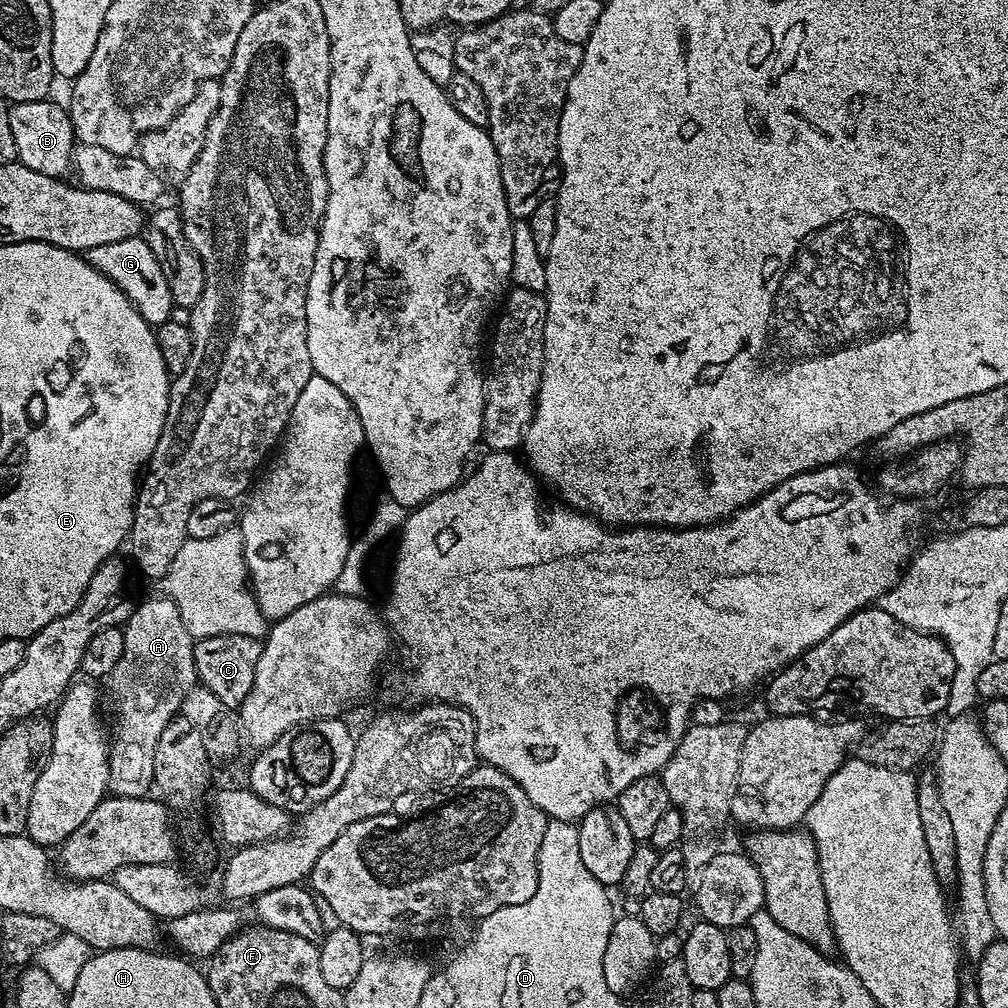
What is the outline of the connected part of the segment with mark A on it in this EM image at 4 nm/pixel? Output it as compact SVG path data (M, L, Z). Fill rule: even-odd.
M157 594L149 600L144 600L135 605L132 615L127 623L123 625L124 637L126 638L126 650L122 650L122 659L119 660L118 666L114 666L114 670L106 678L106 685L112 691L112 700L116 703L116 737L113 735L110 740L108 749L108 786L113 796L143 796L149 795L150 789L154 784L154 754L158 746L158 738L162 738L162 730L166 730L166 726L181 711L183 700L190 694L192 688L198 684L196 679L196 667L194 666L194 650L192 645L194 637L186 630L186 622L182 622L182 618L178 614L178 606L167 596Z

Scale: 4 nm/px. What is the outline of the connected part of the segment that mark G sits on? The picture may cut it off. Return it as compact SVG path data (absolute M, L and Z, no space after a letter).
M140 236L122 242L110 242L107 246L94 246L87 252L86 259L94 270L101 272L118 290L124 292L147 324L159 326L173 319L174 305L166 274L162 274L162 266L158 266L154 250L150 250L148 243Z

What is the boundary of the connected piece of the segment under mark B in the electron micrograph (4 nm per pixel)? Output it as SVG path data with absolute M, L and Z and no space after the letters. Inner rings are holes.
M49 98L38 102L12 104L8 110L8 118L10 131L14 134L16 160L30 170L38 170L38 174L64 178L69 175L72 166L74 133L67 107L63 103L55 104L54 100Z

